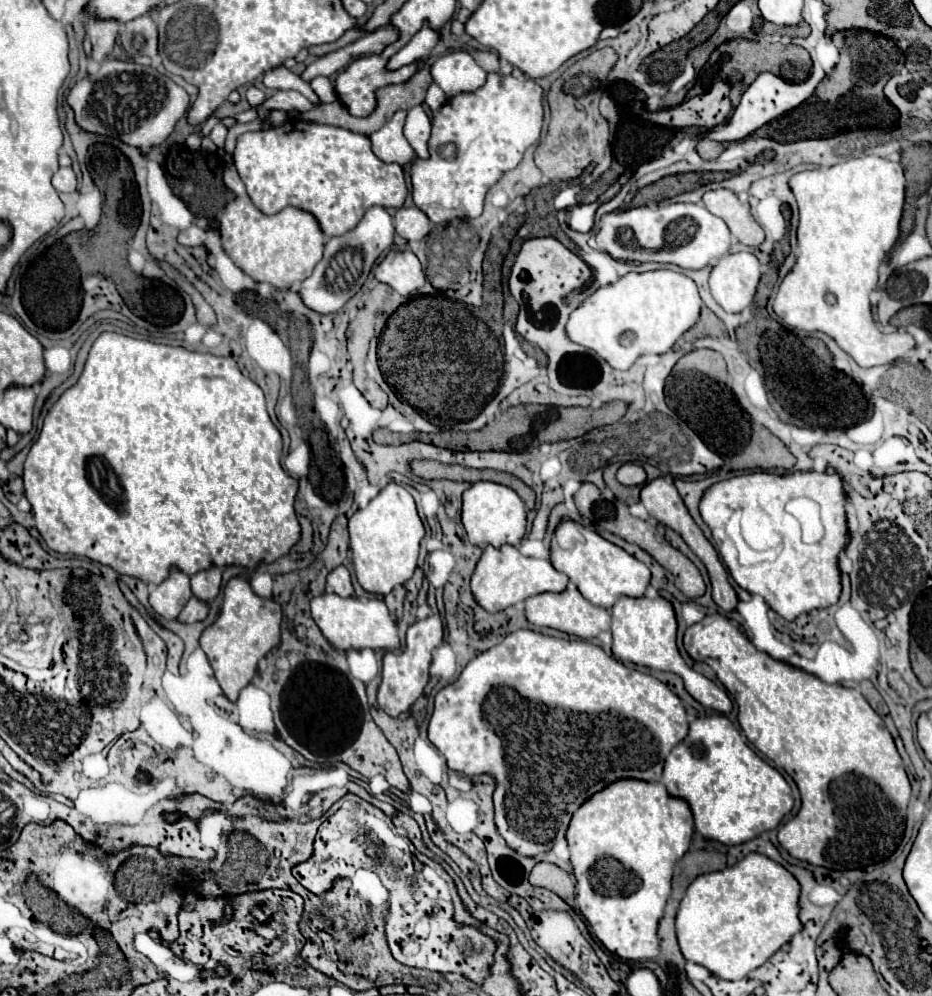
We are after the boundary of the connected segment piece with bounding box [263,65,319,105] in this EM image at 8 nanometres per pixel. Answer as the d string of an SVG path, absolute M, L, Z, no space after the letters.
M283 65L267 71L263 77L263 85L269 89L295 89L295 91L300 91L311 103L315 105L319 103L319 99L311 89L310 84L305 83L299 75L291 73Z

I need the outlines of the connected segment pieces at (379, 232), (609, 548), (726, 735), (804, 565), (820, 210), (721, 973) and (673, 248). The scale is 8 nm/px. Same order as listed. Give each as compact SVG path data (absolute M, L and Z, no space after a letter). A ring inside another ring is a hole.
M371 207L355 229L351 229L341 237L331 237L325 243L323 259L317 263L313 275L301 283L299 295L305 307L313 309L319 315L329 315L339 311L361 289L377 257L391 247L393 235L395 229L389 213L383 207Z
M563 519L561 525L555 529L551 539L551 565L565 573L579 589L579 593L591 601L593 605L609 609L621 595L627 597L641 597L649 583L649 569L633 555L623 551L621 547L613 545L611 541L603 539L593 529L573 523L571 519Z
M725 715L699 717L689 725L687 737L665 759L661 783L689 803L697 833L725 845L739 845L775 829L793 809L789 783L743 741Z
M755 471L711 485L701 497L699 511L703 521L709 525L715 547L735 583L753 595L761 595L775 613L787 621L793 621L801 613L835 605L841 595L839 553L847 545L845 499L845 485L837 471L793 471L781 475L771 471ZM791 501L795 505L791 505ZM785 507L791 507L791 511L785 511ZM735 511L759 517L765 521L765 533L769 531L769 535L781 535L781 551L775 561L753 567L737 563L737 549L725 533L727 521ZM809 517L817 517L821 525L821 535L815 535L813 543L805 541L805 521L809 521Z
M863 155L833 165L829 169L821 167L813 171L801 171L789 179L789 187L799 205L799 227L797 227L799 255L793 269L785 275L777 289L773 301L775 315L795 329L827 333L861 367L887 365L901 359L915 345L911 335L881 333L871 317L869 303L869 293L877 285L877 269L899 237L899 219L905 199L905 177L901 165L885 161L883 157L877 155Z
M749 853L733 867L723 871L699 875L687 887L675 920L676 936L683 957L707 967L721 979L743 979L749 971L761 967L781 945L789 943L791 937L803 929L799 919L799 893L799 881L783 865L761 853Z
M661 201L656 205L649 205L649 207L645 205L622 211L623 206L615 213L607 213L601 217L599 231L595 235L595 249L605 251L613 259L637 261L637 263L657 261L657 263L673 263L683 269L703 269L703 267L711 265L715 259L723 257L731 247L731 233L729 233L729 227L725 225L725 221L721 221L717 215L709 213L705 209L705 205L701 205L701 203L673 203L673 205L662 207Z

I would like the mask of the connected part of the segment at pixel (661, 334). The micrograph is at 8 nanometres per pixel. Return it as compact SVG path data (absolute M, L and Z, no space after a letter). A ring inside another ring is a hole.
M657 269L645 273L627 273L615 283L599 287L591 293L567 319L565 333L573 343L579 343L597 355L601 355L613 369L629 369L637 357L645 353L665 353L675 341L697 321L701 311L701 297L697 293L697 285L685 273L677 273L671 269Z

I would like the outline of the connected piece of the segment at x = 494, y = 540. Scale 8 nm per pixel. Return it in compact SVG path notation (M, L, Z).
M477 481L471 483L469 489L463 493L463 527L469 535L469 541L473 545L493 545L499 547L503 543L517 545L521 537L525 535L525 503L521 497L499 483L491 481Z

